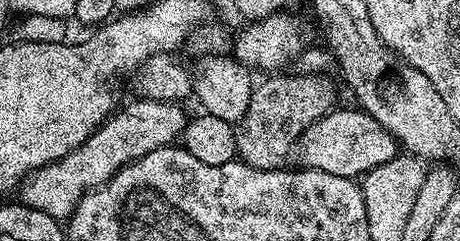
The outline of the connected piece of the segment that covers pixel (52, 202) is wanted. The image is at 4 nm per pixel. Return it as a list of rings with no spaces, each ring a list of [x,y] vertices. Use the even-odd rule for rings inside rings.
[[[132,98],[122,108],[113,111],[104,125],[94,134],[90,134],[90,138],[86,138],[80,148],[70,150],[70,154],[25,176],[18,185],[19,203],[63,221],[72,215],[86,193],[103,186],[119,168],[126,167],[130,162],[154,150],[175,145],[184,132],[186,115],[184,116],[180,109],[183,107],[179,103]]]

